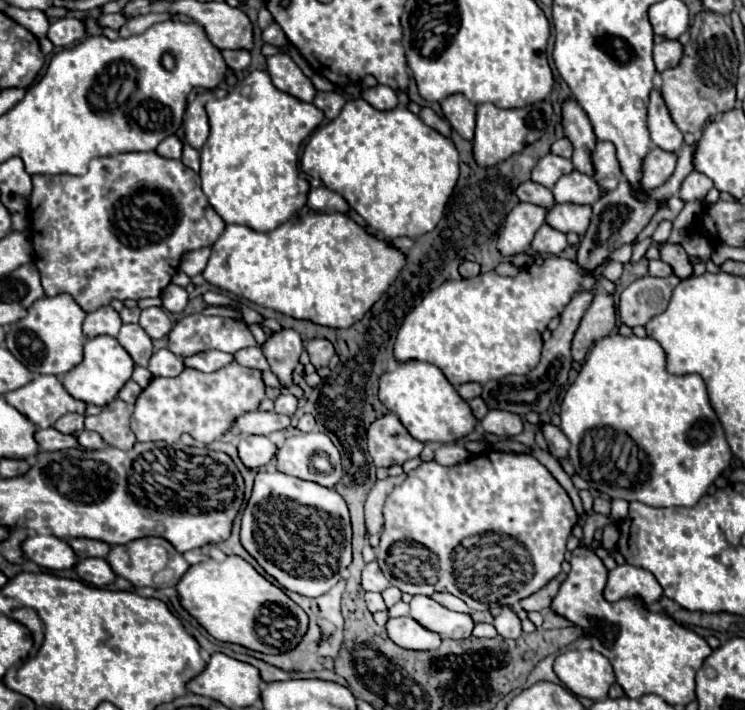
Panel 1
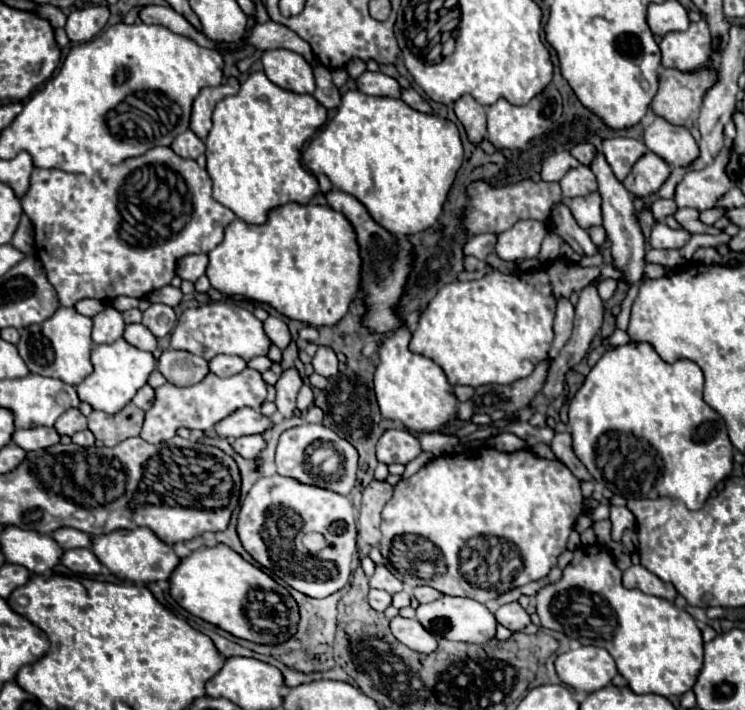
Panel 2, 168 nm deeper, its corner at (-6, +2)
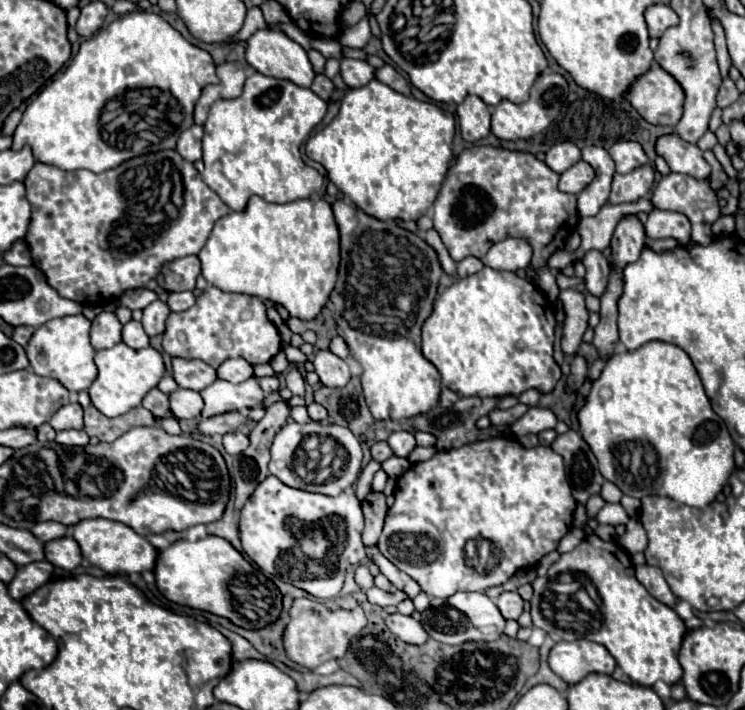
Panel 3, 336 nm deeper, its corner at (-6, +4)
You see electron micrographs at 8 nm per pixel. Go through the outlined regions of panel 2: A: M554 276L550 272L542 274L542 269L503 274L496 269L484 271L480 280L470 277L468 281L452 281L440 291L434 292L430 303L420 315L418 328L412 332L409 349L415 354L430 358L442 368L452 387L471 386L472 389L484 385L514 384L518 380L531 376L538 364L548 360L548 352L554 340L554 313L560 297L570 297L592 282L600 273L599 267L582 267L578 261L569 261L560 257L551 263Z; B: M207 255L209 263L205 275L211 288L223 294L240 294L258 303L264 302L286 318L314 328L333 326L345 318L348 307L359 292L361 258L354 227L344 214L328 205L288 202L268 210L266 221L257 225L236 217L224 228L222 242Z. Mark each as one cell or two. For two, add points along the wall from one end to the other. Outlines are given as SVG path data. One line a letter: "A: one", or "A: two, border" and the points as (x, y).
A: one
B: one

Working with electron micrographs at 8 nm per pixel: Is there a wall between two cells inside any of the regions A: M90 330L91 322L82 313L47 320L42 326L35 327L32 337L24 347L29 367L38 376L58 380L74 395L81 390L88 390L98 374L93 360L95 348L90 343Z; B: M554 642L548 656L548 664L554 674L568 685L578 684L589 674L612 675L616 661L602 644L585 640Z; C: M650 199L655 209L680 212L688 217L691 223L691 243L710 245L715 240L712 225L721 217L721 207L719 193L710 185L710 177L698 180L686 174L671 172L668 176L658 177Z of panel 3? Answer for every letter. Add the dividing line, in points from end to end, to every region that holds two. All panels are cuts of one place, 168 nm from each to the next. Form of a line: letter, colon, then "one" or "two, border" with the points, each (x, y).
A: one
B: one
C: one

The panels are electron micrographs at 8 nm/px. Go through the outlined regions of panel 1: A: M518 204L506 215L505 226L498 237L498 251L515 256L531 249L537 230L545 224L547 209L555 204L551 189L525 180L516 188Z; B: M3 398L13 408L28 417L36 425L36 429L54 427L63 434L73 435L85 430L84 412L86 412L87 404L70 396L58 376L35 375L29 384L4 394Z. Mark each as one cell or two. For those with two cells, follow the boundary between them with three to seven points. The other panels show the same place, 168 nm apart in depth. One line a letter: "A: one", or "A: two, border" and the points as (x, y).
A: two, border (519, 201), (542, 205), (546, 209)
B: two, border (83, 417), (74, 412), (64, 413), (53, 426)

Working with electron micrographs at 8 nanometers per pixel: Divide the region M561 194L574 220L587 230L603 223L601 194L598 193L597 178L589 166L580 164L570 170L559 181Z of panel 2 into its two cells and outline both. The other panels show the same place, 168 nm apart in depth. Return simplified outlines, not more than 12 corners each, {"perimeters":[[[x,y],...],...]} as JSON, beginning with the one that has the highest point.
{"perimeters":[[[580,164],[559,181],[565,201],[597,191],[597,178]],[[601,194],[571,198],[566,203],[584,230],[602,225]]]}

